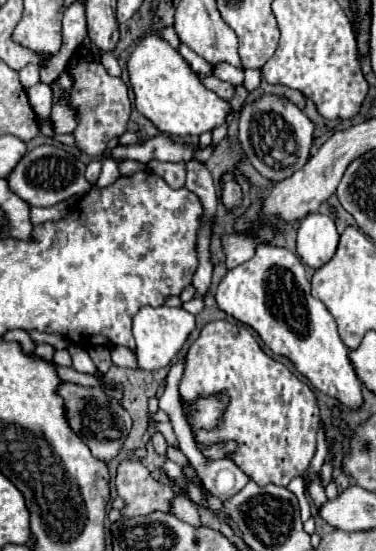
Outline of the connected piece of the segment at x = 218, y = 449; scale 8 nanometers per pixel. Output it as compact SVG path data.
M227 442L227 444L215 444L211 448L205 448L205 446L199 446L199 450L207 456L207 458L225 458L229 452L235 452L237 444L235 442Z

